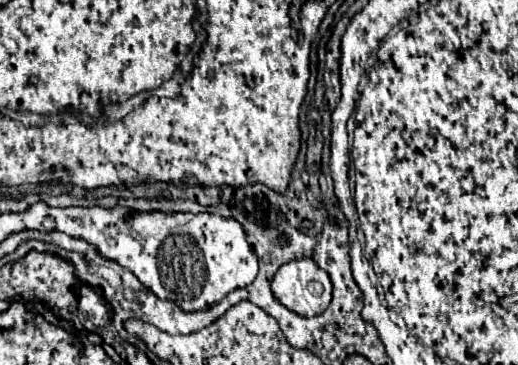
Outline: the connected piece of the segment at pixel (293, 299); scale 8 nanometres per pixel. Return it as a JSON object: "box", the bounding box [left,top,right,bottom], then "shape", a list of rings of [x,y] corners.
{"box":[272,257,332,317],"shape":[[[302,257],[302,259],[292,259],[290,263],[284,263],[276,271],[276,275],[272,279],[272,293],[290,311],[294,311],[302,317],[314,317],[314,315],[320,315],[330,305],[332,281],[330,281],[328,273],[324,269],[320,269],[310,257]]]}

